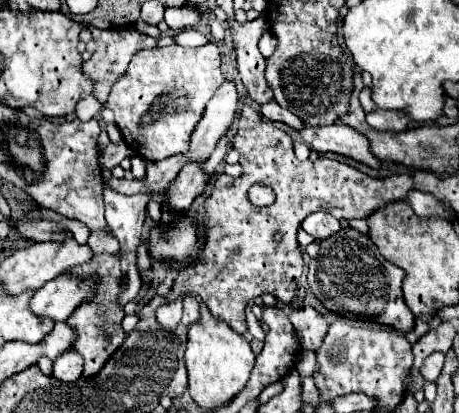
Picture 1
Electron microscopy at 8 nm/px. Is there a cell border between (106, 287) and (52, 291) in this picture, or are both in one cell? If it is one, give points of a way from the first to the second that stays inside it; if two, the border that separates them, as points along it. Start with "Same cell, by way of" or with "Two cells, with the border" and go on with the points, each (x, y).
Two cells, with the border (64, 275), (69, 275), (79, 280), (93, 281), (95, 287), (93, 299), (88, 299), (85, 303), (77, 306), (77, 309), (66, 321)

